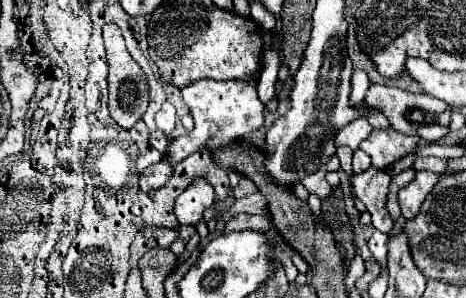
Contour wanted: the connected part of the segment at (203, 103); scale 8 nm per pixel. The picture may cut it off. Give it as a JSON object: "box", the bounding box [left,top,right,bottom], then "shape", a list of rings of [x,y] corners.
{"box":[166,76,264,164],"shape":[[[244,76],[230,82],[218,82],[218,80],[198,80],[186,88],[182,88],[184,102],[188,104],[194,120],[194,130],[174,138],[166,148],[166,162],[178,164],[186,156],[194,154],[198,148],[212,152],[214,148],[220,148],[224,144],[234,144],[242,136],[262,128],[264,122],[264,104],[258,98],[256,92],[258,76]]]}

